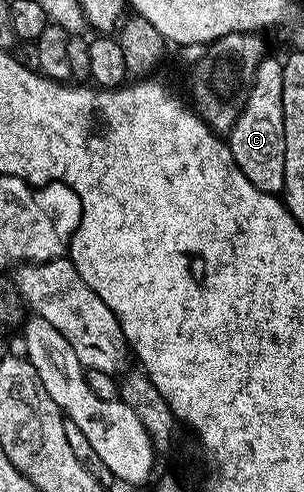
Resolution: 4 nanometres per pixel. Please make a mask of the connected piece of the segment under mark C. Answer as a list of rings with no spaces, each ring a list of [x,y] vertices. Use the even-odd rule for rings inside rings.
[[[270,55],[263,56],[262,62],[256,67],[254,72],[254,80],[248,86],[248,92],[242,102],[242,110],[238,113],[238,118],[234,120],[234,125],[230,128],[228,134],[228,144],[232,155],[236,159],[236,163],[240,167],[240,171],[245,177],[252,182],[260,191],[265,193],[281,194],[284,190],[284,111],[282,110],[282,91],[284,89],[284,71],[282,70],[283,62],[277,61],[276,58]]]

